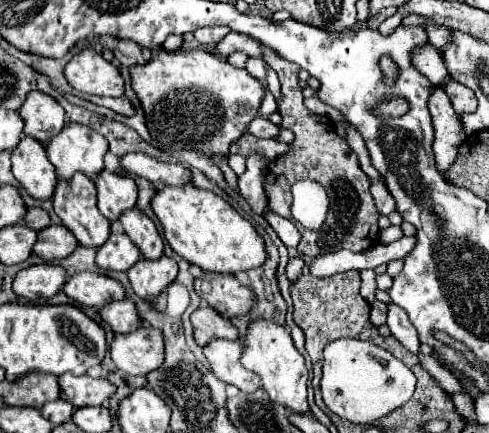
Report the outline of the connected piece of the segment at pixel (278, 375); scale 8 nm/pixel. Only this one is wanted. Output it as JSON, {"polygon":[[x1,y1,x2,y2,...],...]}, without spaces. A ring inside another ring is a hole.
{"polygon":[[255,318,247,326,247,336,243,340,241,364,261,376,261,386,269,394,269,398,293,412,305,414,307,406,307,368,299,350,293,346,289,330,281,324,275,324,265,318]]}

